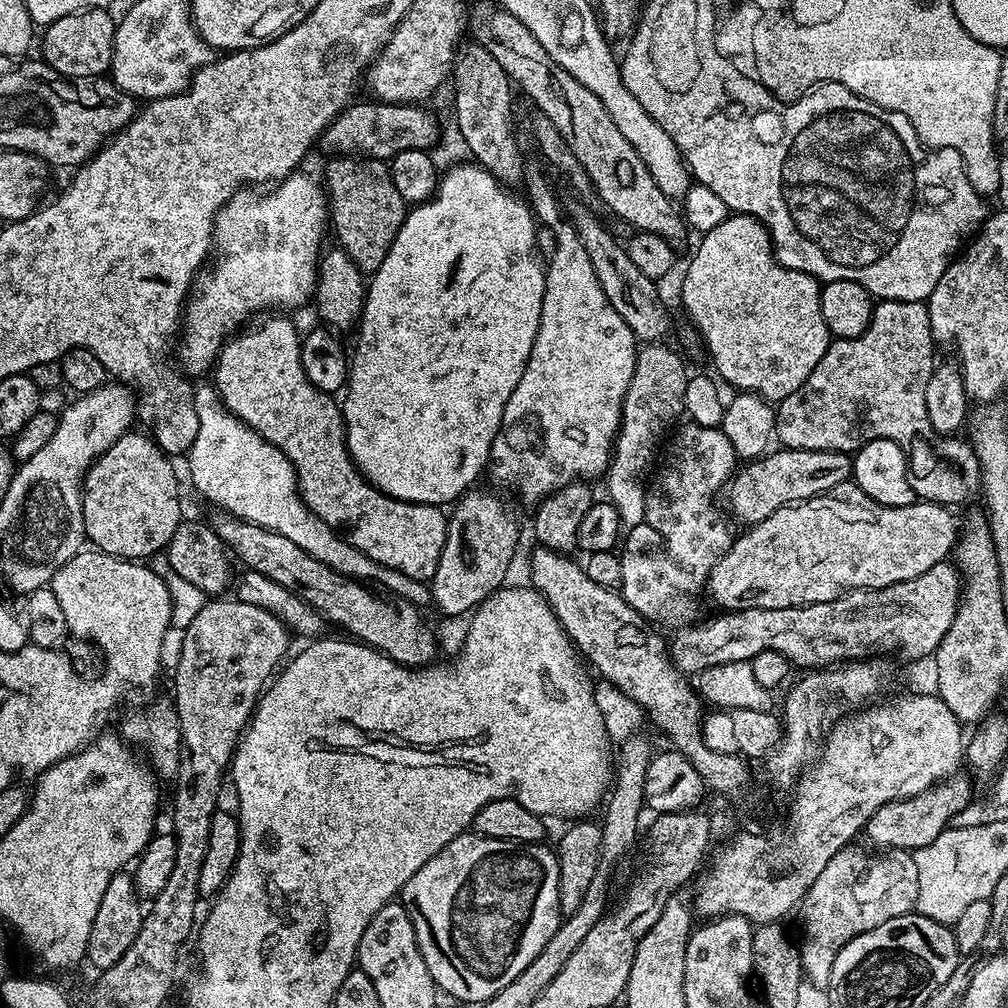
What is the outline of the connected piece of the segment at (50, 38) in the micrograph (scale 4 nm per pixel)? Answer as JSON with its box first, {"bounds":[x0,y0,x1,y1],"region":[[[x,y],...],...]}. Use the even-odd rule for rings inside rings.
{"bounds":[42,8,117,82],"region":[[[88,8],[68,14],[47,25],[44,32],[44,53],[42,59],[54,71],[65,78],[80,82],[83,76],[100,76],[109,71],[114,54],[114,38],[117,21],[112,20],[111,11],[102,8]]]}

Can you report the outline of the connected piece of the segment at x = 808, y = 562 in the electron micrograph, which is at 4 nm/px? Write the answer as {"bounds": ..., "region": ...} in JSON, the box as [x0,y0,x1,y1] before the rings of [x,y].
{"bounds":[706,482,962,612],"region":[[[845,482],[834,486],[829,492],[824,492],[820,496],[815,496],[809,500],[800,500],[796,504],[787,504],[785,508],[780,508],[770,518],[762,522],[751,525],[744,533],[737,535],[733,539],[730,550],[721,556],[720,560],[712,567],[712,572],[708,576],[706,585],[707,595],[712,595],[712,600],[717,604],[717,609],[729,612],[741,612],[742,610],[782,610],[783,608],[801,608],[807,604],[817,604],[818,602],[830,602],[836,600],[846,592],[853,592],[859,588],[885,588],[894,586],[894,582],[906,582],[910,578],[918,578],[918,574],[926,574],[930,566],[938,566],[945,563],[953,555],[957,539],[962,527],[961,521],[956,520],[956,516],[951,507],[943,504],[930,504],[927,502],[917,502],[910,506],[882,506],[882,502],[874,502],[870,494],[866,494],[855,482]]]}

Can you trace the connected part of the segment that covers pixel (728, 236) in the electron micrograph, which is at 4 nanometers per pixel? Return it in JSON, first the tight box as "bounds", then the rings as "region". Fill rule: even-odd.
{"bounds":[680,214,830,402],"region":[[[730,214],[722,222],[718,222],[718,226],[714,226],[714,230],[703,233],[699,237],[700,245],[696,248],[696,253],[692,256],[692,261],[688,264],[688,269],[684,272],[684,285],[680,288],[680,296],[684,299],[684,308],[688,311],[691,323],[700,334],[703,347],[708,348],[708,352],[712,355],[712,364],[720,371],[719,379],[725,380],[728,384],[733,384],[733,389],[742,392],[754,392],[769,402],[779,402],[786,399],[790,394],[794,394],[794,390],[798,390],[798,386],[802,386],[802,382],[806,382],[806,378],[810,378],[810,374],[818,366],[818,362],[822,362],[822,354],[826,354],[830,343],[830,333],[826,322],[822,318],[822,302],[820,301],[821,281],[816,277],[799,272],[798,270],[790,270],[783,268],[776,260],[772,251],[772,238],[768,235],[767,228],[753,216],[742,216],[739,214]]]}

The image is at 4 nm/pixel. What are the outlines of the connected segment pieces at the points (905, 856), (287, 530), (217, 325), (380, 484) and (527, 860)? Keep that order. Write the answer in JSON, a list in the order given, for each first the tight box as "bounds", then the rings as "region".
[{"bounds":[799,846,918,989],"region":[[[849,846],[826,862],[826,870],[818,874],[814,886],[804,896],[804,941],[799,941],[800,957],[806,979],[814,986],[827,989],[834,958],[858,934],[890,922],[890,918],[905,916],[913,911],[918,898],[918,866],[911,851],[884,850],[880,856],[859,852]]]},{"bounds":[186,383,433,610],"region":[[[211,383],[196,388],[194,410],[198,410],[198,438],[194,438],[194,446],[186,453],[188,472],[192,475],[193,486],[216,504],[214,506],[217,509],[233,512],[243,520],[274,530],[343,576],[371,580],[381,588],[388,588],[394,594],[406,598],[421,610],[433,603],[431,587],[425,581],[375,564],[362,549],[349,544],[343,535],[338,534],[337,529],[326,526],[322,518],[315,516],[300,496],[300,485],[296,483],[296,471],[290,458],[286,458],[278,446],[263,440],[254,429],[246,426],[246,422],[237,418],[220,401]]]},{"bounds":[178,175,330,373],"region":[[[300,175],[287,176],[271,190],[261,191],[261,196],[256,190],[235,192],[220,208],[212,269],[210,264],[195,281],[184,306],[178,360],[185,373],[211,373],[225,340],[257,314],[296,308],[313,299],[320,257],[326,248],[324,231],[330,228],[330,209],[325,189]]]},{"bounds":[342,162,546,505],"region":[[[461,162],[450,167],[439,177],[436,191],[428,200],[417,204],[405,215],[402,226],[376,272],[371,273],[366,288],[364,314],[360,318],[358,333],[360,341],[356,353],[350,356],[350,371],[346,385],[348,397],[342,400],[342,411],[346,425],[346,443],[352,461],[368,483],[395,497],[415,504],[451,505],[473,487],[480,471],[489,467],[488,455],[494,438],[500,429],[502,414],[510,394],[526,370],[526,362],[538,334],[542,300],[546,286],[546,264],[536,246],[538,221],[527,199],[515,196],[494,174],[475,162]]]},{"bounds":[402,834,561,1006],"region":[[[465,834],[451,840],[441,852],[430,858],[430,862],[426,862],[426,866],[422,866],[422,870],[418,870],[418,874],[414,874],[414,878],[410,878],[410,882],[406,882],[406,886],[402,889],[402,903],[408,910],[408,917],[412,919],[412,925],[416,931],[416,941],[420,944],[420,952],[423,954],[432,976],[436,979],[436,987],[441,993],[449,992],[456,1000],[465,1000],[466,1003],[476,1004],[476,1006],[483,1005],[485,1000],[498,994],[498,990],[510,986],[510,982],[514,982],[514,978],[518,978],[518,974],[526,971],[530,962],[534,962],[534,958],[538,958],[538,954],[542,954],[542,950],[550,942],[550,938],[554,938],[554,934],[561,931],[560,857],[553,849],[551,852],[546,845],[547,843],[544,842],[519,844],[517,840],[499,840],[479,834]]]}]

